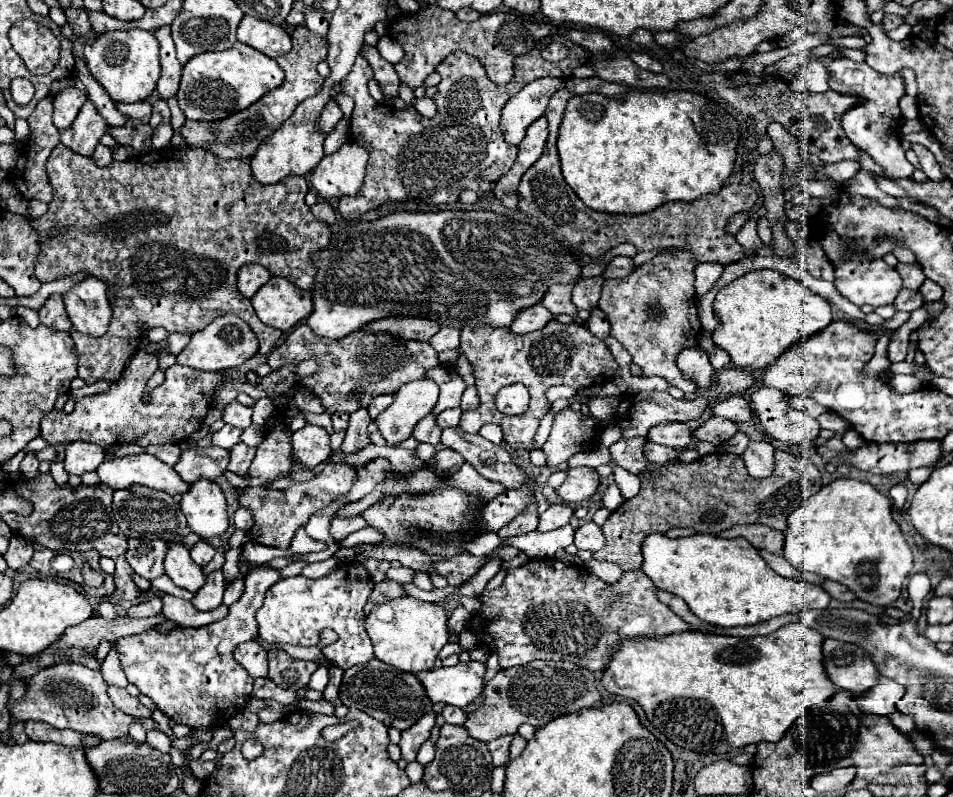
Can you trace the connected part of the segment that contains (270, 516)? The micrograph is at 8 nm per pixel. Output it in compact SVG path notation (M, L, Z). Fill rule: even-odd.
M326 464L324 470L310 482L290 484L284 488L264 488L264 486L248 486L240 494L238 502L244 508L250 508L254 514L254 526L250 530L252 538L258 544L274 546L274 548L290 548L290 542L300 526L306 526L308 518L318 510L330 506L334 500L342 498L350 492L350 488L358 482L358 472L350 464Z

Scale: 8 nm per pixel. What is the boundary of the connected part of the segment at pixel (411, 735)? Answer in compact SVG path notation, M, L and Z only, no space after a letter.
M430 712L426 716L422 716L412 728L402 732L402 740L400 740L399 746L404 760L408 760L408 762L416 760L420 744L430 736L430 730L434 726L434 718L436 718L436 712Z

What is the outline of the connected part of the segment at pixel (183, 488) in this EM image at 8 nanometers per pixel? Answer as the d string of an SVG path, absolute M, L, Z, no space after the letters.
M150 454L104 460L98 466L96 474L112 490L124 490L140 484L152 490L166 492L170 496L188 492L188 484L174 472L174 468L156 460Z

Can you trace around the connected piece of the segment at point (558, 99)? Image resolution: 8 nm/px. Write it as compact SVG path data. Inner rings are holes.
M558 90L548 104L546 118L548 118L548 142L544 148L544 154L538 158L538 162L526 170L522 176L520 188L518 188L518 208L540 222L540 226L552 234L562 244L568 242L568 248L578 250L590 258L598 258L606 254L610 248L630 242L638 248L638 252L644 250L656 250L656 248L682 248L688 250L692 256L696 256L696 262L720 262L720 264L732 264L748 256L744 248L736 242L732 234L726 232L728 220L736 212L748 212L758 200L758 194L752 186L744 184L728 184L716 194L704 194L692 202L668 202L648 214L640 216L624 216L616 214L616 220L612 214L596 212L588 208L576 192L564 182L560 160L556 152L556 138L558 128L564 118L564 110L568 104L570 92Z

